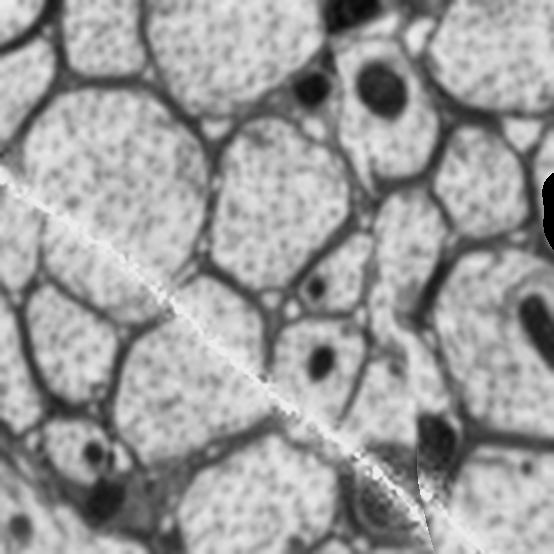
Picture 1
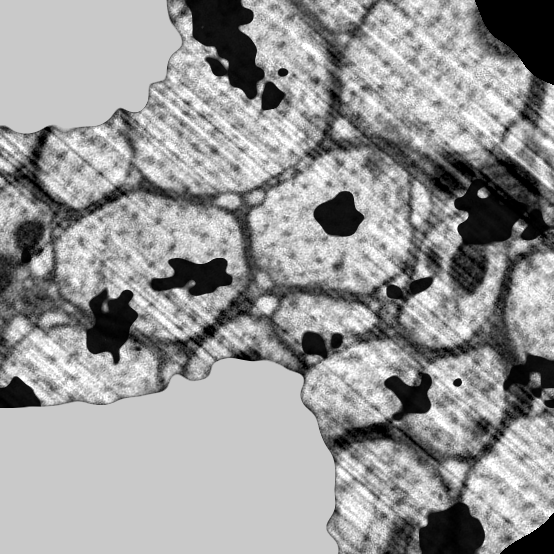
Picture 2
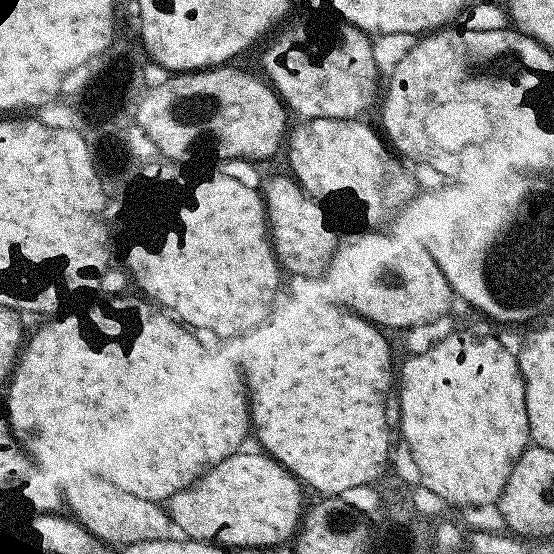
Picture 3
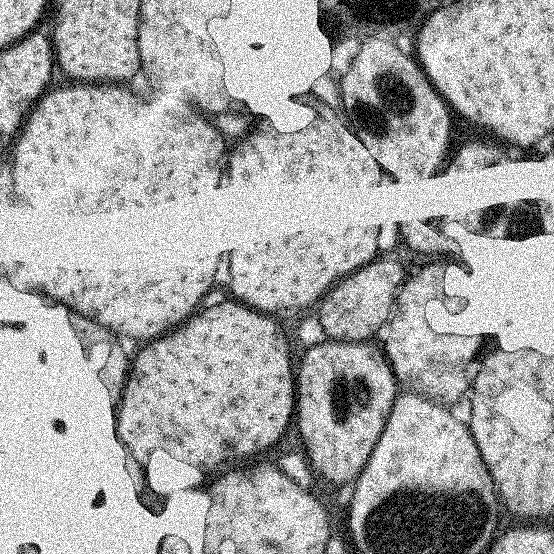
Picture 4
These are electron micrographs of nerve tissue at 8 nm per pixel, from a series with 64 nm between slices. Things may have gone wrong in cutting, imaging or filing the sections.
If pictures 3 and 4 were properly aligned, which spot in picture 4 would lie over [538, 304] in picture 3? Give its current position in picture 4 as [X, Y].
[383, 553]

